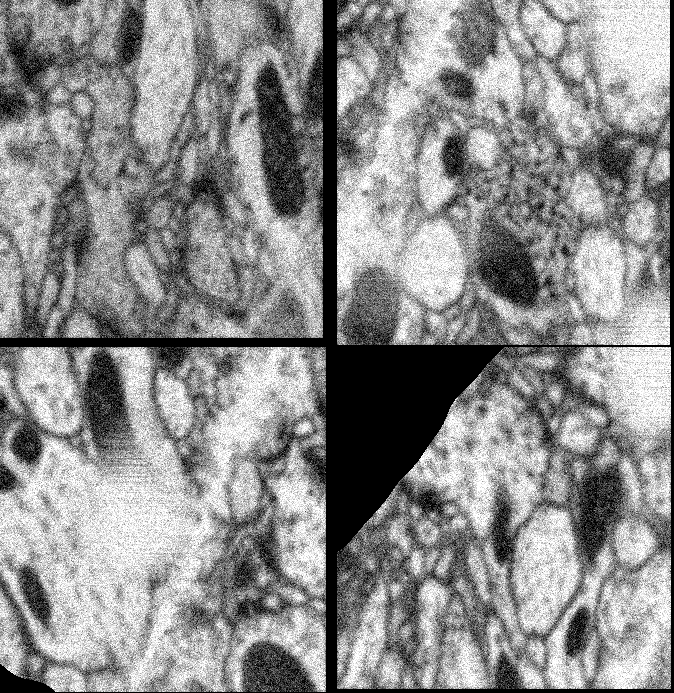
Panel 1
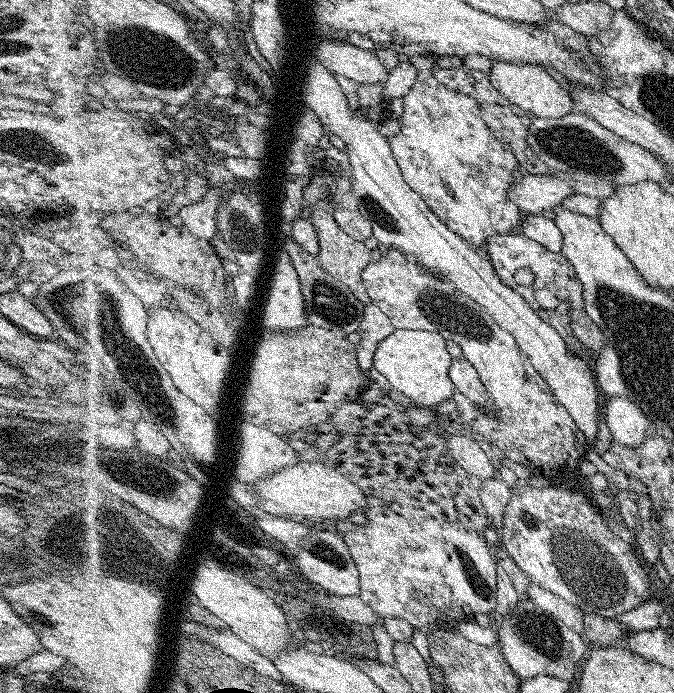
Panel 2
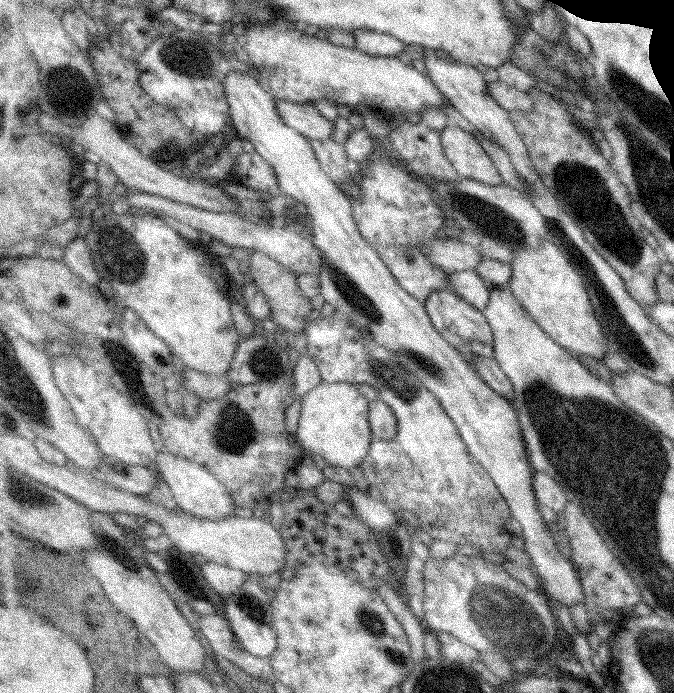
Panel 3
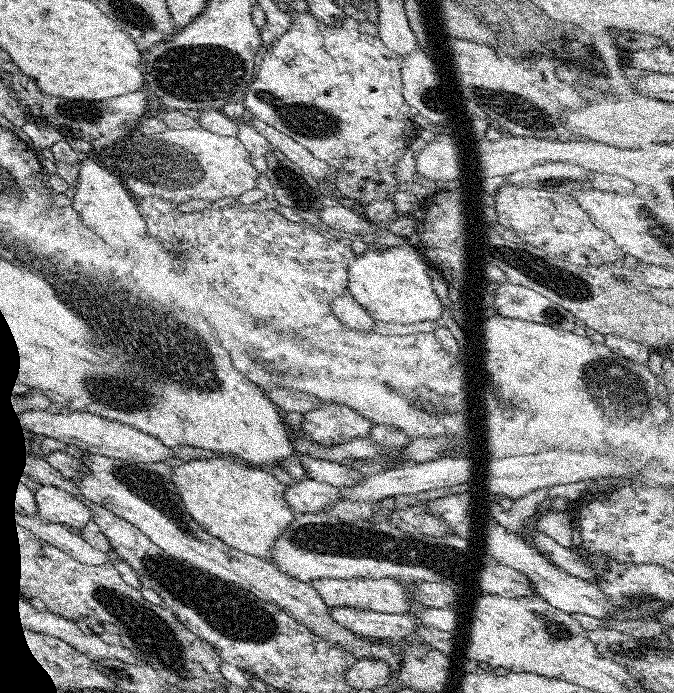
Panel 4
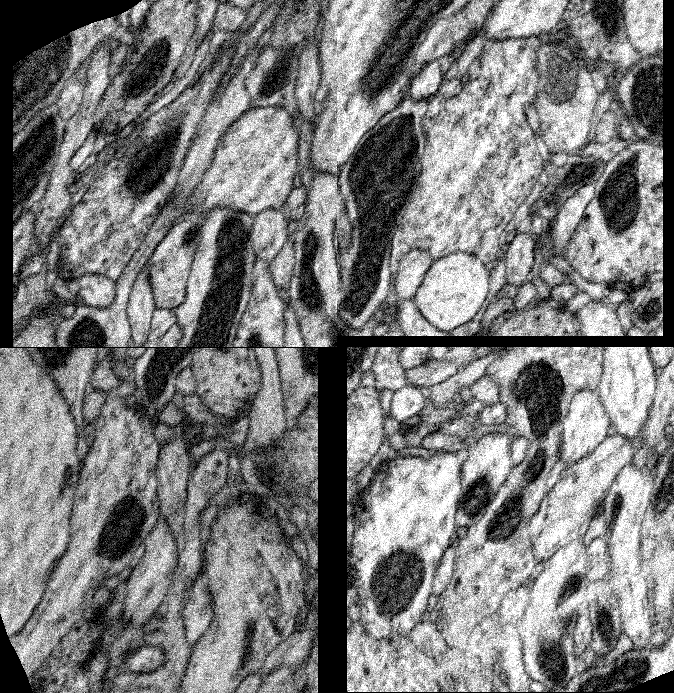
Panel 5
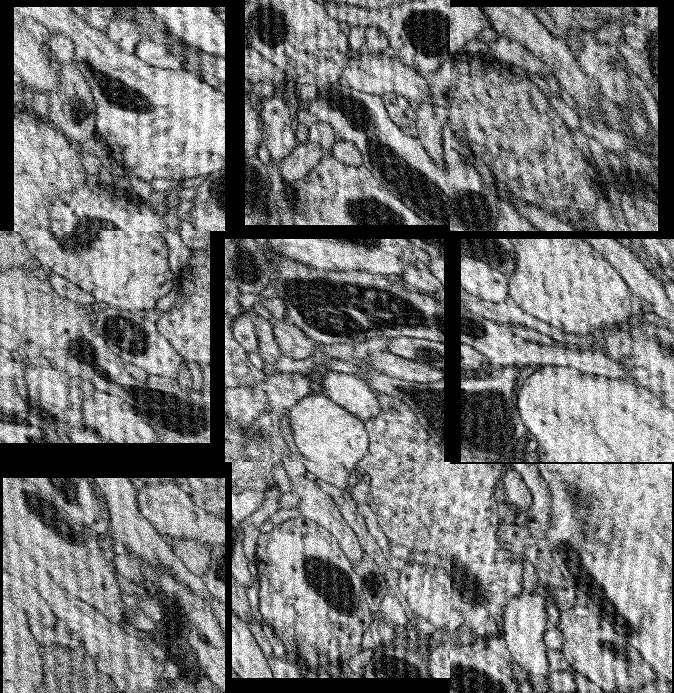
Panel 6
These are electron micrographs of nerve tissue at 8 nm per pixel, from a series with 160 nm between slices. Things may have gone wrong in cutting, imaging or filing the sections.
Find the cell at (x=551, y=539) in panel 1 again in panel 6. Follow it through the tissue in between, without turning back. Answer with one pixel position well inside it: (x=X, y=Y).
(x=567, y=283)

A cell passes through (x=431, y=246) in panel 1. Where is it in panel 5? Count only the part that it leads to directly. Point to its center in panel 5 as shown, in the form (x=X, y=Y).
(x=451, y=292)

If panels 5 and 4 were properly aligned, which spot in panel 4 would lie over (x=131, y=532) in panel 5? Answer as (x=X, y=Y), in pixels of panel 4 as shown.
(x=577, y=625)

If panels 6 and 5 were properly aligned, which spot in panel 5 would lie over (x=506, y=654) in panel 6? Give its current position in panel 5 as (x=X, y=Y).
(x=571, y=20)

